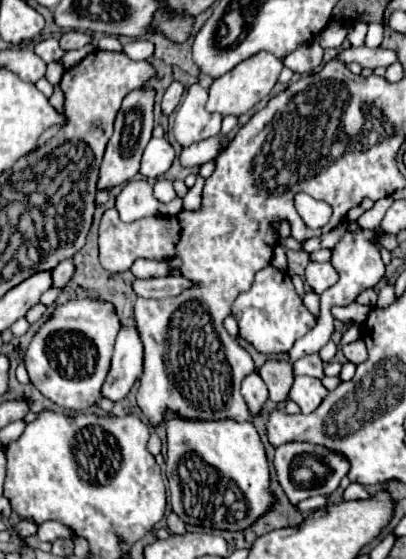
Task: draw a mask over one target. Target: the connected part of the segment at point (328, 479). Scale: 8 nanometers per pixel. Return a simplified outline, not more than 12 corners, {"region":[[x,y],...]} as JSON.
{"region":[[292,440],[274,466],[292,504],[332,494],[346,456]]}

